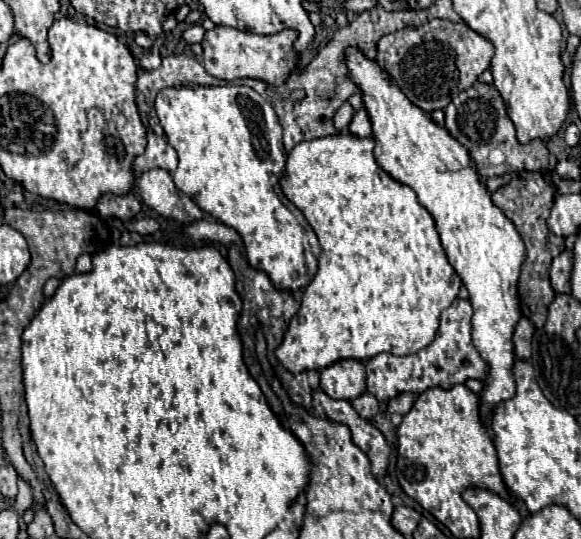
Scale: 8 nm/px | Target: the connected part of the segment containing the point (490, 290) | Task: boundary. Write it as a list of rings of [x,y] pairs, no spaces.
[[[346,49],[346,65],[364,95],[364,107],[372,121],[372,137],[376,139],[374,155],[378,165],[396,181],[416,191],[420,205],[434,217],[450,265],[470,293],[474,307],[472,341],[490,367],[480,395],[482,415],[490,421],[492,407],[498,401],[506,401],[506,397],[514,397],[510,369],[514,365],[512,333],[520,319],[516,285],[522,261],[526,259],[522,237],[514,229],[514,223],[492,203],[466,149],[444,127],[432,123],[430,115],[422,113],[416,105],[410,105],[406,95],[390,81],[388,73],[376,61],[358,53],[358,49]]]

